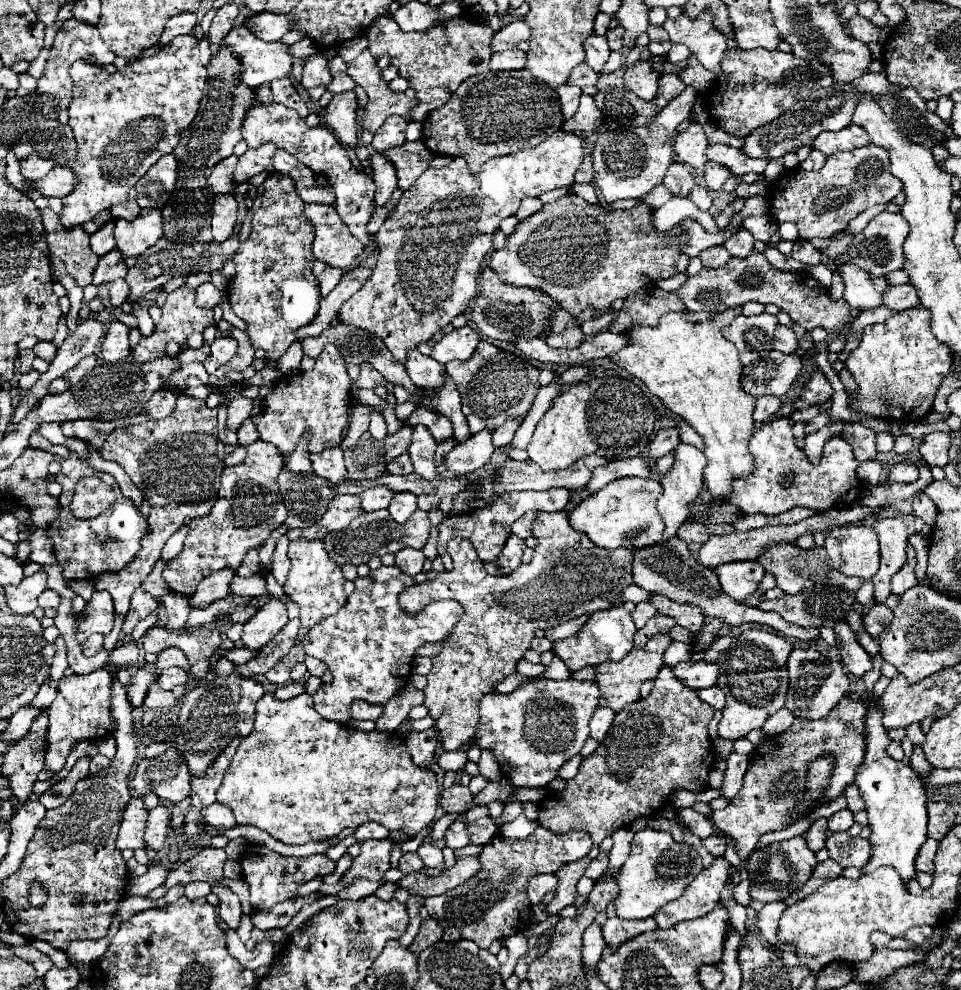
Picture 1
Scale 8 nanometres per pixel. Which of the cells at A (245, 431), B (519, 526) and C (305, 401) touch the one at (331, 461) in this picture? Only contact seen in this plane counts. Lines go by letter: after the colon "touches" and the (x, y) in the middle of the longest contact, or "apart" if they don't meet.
A: apart
B: apart
C: touches (325, 449)

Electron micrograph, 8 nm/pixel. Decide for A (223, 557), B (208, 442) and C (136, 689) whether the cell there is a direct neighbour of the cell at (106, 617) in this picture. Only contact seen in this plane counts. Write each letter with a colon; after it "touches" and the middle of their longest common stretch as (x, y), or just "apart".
A: apart
B: touches (113, 605)
C: apart

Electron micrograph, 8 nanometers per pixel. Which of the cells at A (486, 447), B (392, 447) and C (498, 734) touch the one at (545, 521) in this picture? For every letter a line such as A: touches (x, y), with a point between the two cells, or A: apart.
A: apart
B: apart
C: touches (478, 710)

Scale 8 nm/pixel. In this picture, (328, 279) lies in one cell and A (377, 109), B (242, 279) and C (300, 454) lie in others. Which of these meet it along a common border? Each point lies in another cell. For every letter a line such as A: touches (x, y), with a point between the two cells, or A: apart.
A: apart
B: touches (316, 278)
C: apart

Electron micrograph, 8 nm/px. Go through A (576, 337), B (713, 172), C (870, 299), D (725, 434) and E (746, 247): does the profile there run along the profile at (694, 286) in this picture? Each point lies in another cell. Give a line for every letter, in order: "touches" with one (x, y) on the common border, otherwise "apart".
A: apart
B: apart
C: touches (849, 305)
D: touches (713, 312)
E: touches (742, 257)

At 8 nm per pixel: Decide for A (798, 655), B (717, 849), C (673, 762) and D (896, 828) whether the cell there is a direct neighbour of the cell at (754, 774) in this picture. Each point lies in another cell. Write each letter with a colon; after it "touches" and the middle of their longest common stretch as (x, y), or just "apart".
A: touches (826, 715)
B: touches (733, 839)
C: apart
D: touches (864, 744)

